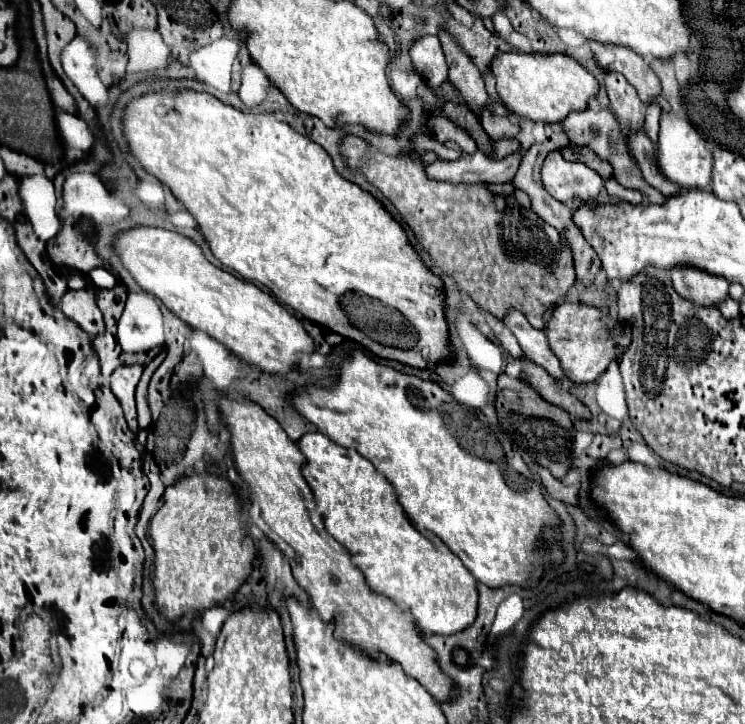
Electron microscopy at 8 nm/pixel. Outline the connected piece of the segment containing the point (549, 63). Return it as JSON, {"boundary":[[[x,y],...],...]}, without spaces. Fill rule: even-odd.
{"boundary":[[[499,54],[491,62],[491,74],[497,82],[499,102],[509,114],[557,124],[573,110],[585,110],[587,100],[597,94],[595,78],[567,54]]]}

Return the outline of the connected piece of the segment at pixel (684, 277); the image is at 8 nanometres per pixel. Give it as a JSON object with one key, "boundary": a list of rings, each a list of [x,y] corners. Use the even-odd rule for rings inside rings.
{"boundary":[[[679,270],[671,278],[679,296],[697,306],[719,306],[729,298],[729,284],[723,278],[711,278],[709,274],[699,274],[699,270]]]}

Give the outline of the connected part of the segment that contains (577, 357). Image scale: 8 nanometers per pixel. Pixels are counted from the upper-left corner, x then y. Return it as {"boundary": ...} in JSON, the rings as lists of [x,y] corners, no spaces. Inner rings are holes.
{"boundary":[[[561,302],[553,308],[545,334],[571,384],[587,384],[599,378],[607,370],[609,362],[619,358],[619,354],[627,348],[627,342],[631,342],[631,336],[625,328],[611,326],[611,320],[605,316],[603,308],[567,302]]]}

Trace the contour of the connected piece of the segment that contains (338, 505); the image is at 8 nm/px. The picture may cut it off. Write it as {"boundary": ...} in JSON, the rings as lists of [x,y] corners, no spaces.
{"boundary":[[[307,432],[305,436],[301,436],[297,446],[307,458],[301,474],[303,478],[307,478],[307,484],[315,498],[315,506],[323,516],[327,532],[343,548],[347,548],[353,564],[363,572],[367,586],[375,594],[389,598],[397,606],[405,606],[415,618],[415,624],[425,634],[455,634],[473,624],[477,614],[477,588],[473,574],[435,534],[431,534],[423,526],[417,528],[417,524],[397,502],[391,484],[373,468],[373,464],[365,460],[357,450],[343,448],[321,432]]]}

